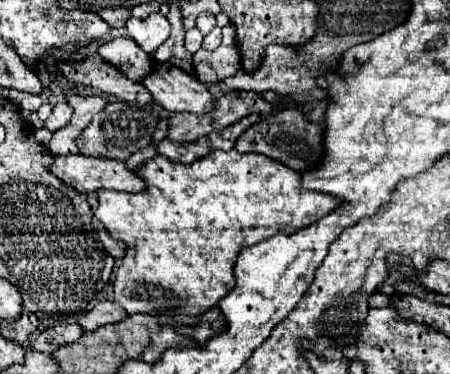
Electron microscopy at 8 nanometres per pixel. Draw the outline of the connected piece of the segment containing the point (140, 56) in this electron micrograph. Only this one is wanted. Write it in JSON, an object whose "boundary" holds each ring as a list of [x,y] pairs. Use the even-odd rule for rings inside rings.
{"boundary":[[[116,38],[100,46],[98,52],[106,62],[118,66],[118,70],[122,70],[122,74],[134,82],[142,82],[142,78],[154,70],[154,58],[136,46],[132,38]]]}

